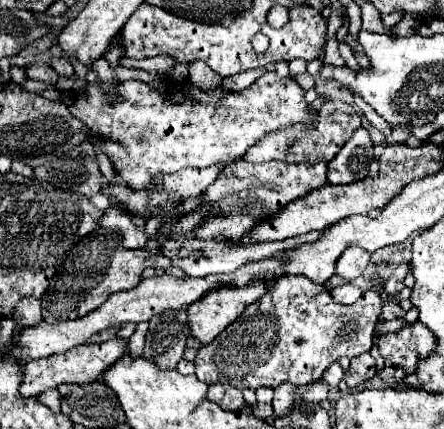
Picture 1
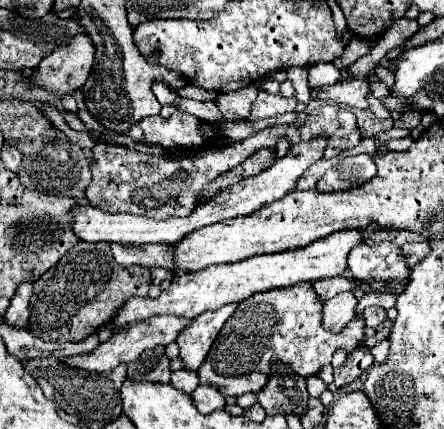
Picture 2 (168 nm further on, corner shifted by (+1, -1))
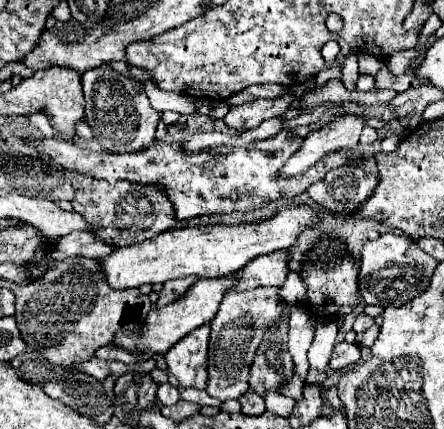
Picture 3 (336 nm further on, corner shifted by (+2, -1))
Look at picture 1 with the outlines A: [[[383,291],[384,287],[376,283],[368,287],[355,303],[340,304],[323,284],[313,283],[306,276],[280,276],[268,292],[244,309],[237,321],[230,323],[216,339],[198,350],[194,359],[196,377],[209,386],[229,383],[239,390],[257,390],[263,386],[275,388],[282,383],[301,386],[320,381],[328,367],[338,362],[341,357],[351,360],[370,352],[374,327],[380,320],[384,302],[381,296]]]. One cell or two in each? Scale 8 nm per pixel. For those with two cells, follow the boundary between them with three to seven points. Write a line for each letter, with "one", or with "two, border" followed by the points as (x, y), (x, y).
A: one

